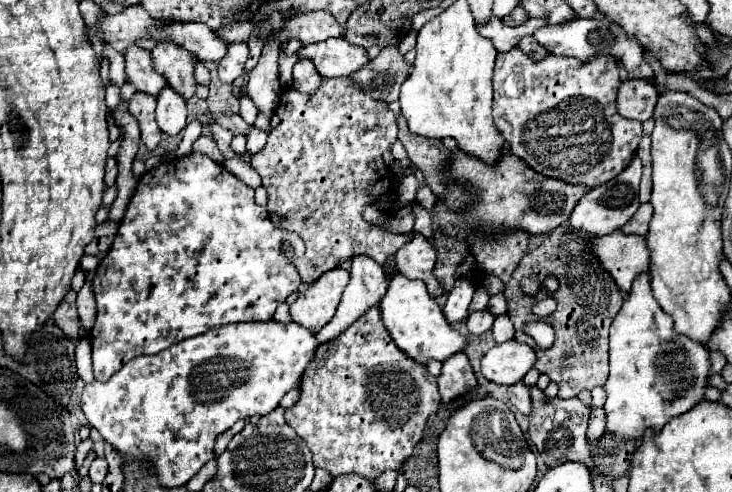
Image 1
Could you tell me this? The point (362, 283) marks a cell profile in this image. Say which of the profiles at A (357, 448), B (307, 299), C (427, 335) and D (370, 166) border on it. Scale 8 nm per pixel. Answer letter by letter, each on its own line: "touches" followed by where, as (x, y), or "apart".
A: touches (349, 325)
B: touches (338, 304)
C: touches (384, 293)
D: touches (367, 256)

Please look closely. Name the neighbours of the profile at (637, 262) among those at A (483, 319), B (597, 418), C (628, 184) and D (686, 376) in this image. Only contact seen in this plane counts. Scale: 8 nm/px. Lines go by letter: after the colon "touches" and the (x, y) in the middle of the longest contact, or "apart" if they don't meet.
A: apart
B: apart
C: touches (607, 233)
D: touches (633, 280)

